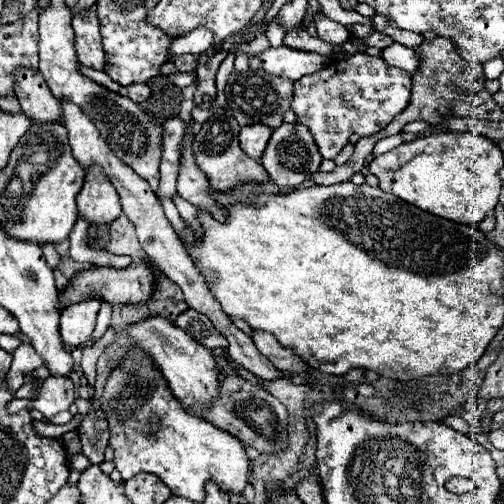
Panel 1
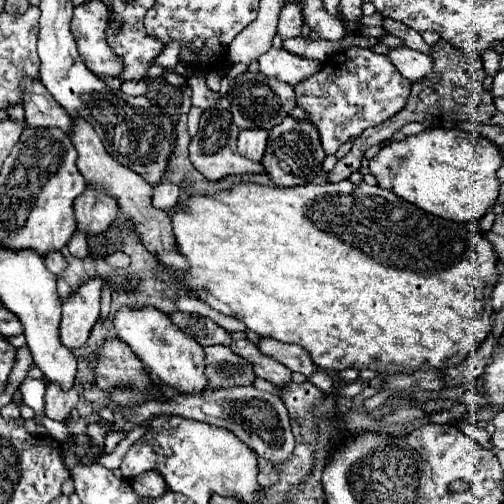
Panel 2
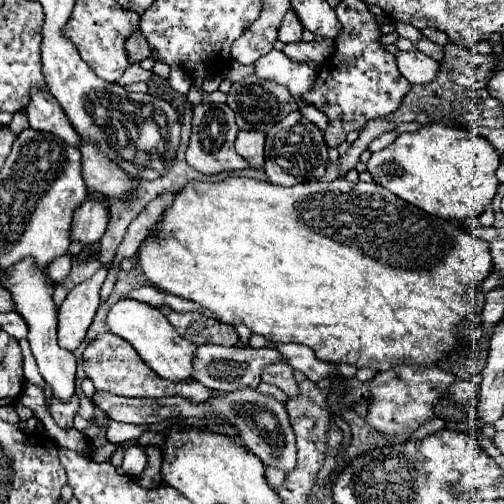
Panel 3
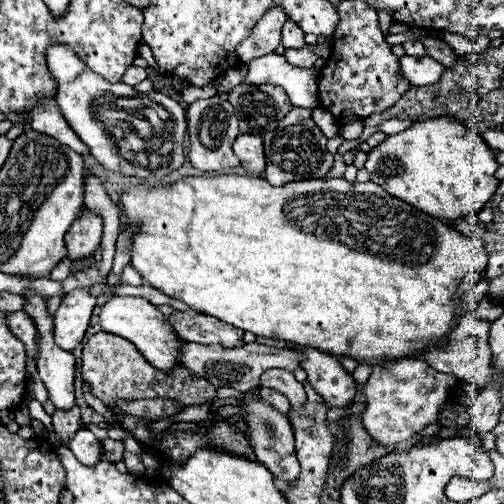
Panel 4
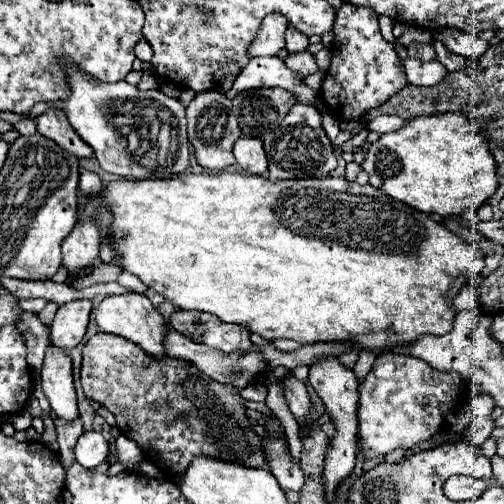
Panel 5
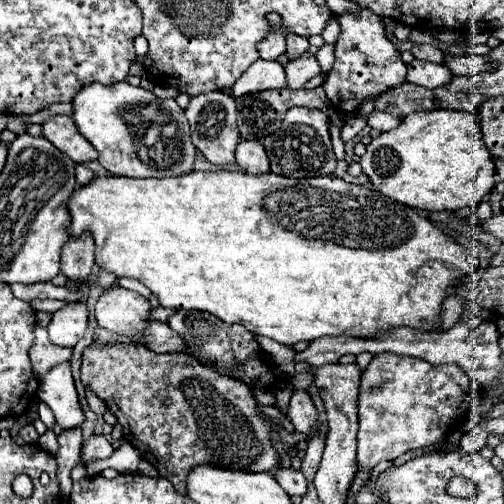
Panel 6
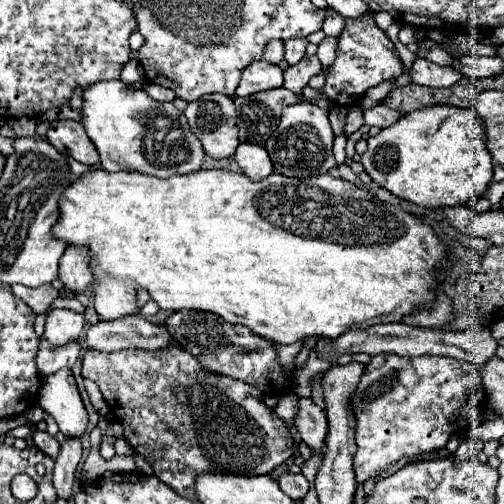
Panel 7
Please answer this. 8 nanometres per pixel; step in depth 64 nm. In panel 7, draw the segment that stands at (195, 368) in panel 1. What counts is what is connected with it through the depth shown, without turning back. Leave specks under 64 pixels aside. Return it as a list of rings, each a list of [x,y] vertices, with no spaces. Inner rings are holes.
[[[102,168],[88,170],[62,192],[58,200],[60,216],[52,226],[54,238],[70,244],[70,246],[84,246],[92,254],[90,270],[94,274],[94,308],[100,320],[114,320],[120,316],[128,316],[138,312],[136,310],[136,292],[140,288],[148,290],[150,298],[162,310],[204,310],[222,316],[230,324],[248,326],[254,334],[272,340],[276,344],[294,344],[306,336],[324,336],[324,338],[338,338],[346,330],[354,328],[368,328],[374,324],[384,322],[400,322],[404,314],[410,314],[414,306],[432,306],[434,302],[434,268],[444,260],[446,246],[438,240],[438,236],[422,224],[418,218],[402,210],[400,206],[388,204],[374,194],[360,190],[358,186],[344,182],[342,178],[332,178],[328,174],[312,176],[304,180],[288,178],[282,174],[270,174],[264,180],[252,182],[244,174],[236,174],[230,170],[198,170],[186,176],[172,176],[172,178],[154,178],[142,172],[106,172]]]

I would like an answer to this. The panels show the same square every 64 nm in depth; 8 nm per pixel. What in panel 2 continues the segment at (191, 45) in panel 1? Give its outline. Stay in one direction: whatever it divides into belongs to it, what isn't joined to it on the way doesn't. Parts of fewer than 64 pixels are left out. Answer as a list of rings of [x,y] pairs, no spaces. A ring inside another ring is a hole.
[[[172,44],[170,46],[170,52],[168,50],[164,50],[156,60],[154,60],[154,64],[160,64],[160,66],[174,68],[174,66],[178,62],[178,44]]]

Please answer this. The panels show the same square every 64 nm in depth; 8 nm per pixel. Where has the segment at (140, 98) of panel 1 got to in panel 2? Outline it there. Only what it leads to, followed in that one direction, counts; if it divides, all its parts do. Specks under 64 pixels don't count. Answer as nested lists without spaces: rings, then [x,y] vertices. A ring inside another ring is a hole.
[[[128,80],[128,82],[122,84],[122,92],[130,94],[130,96],[146,94],[146,82],[144,80]]]

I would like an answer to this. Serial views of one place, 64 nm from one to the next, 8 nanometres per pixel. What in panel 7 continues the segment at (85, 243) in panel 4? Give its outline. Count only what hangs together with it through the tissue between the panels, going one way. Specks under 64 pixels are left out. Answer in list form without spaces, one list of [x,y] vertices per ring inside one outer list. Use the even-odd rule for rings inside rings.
[[[66,248],[60,258],[58,278],[68,292],[84,292],[92,284],[92,272],[88,268],[88,252],[84,248]]]

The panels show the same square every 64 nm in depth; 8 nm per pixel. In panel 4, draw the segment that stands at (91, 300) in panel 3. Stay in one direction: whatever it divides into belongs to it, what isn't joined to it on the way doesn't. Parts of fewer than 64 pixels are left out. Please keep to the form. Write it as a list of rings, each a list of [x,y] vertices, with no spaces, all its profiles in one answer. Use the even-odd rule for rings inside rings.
[[[86,176],[84,178],[84,206],[88,210],[94,210],[104,220],[104,234],[102,234],[100,250],[102,250],[102,262],[100,262],[100,274],[110,272],[114,252],[116,252],[116,240],[120,234],[120,222],[118,222],[118,206],[108,198],[102,182],[98,176]],[[80,288],[80,298],[70,298],[70,294],[60,304],[54,316],[54,342],[62,350],[74,350],[90,324],[96,298],[88,294],[86,288]]]

